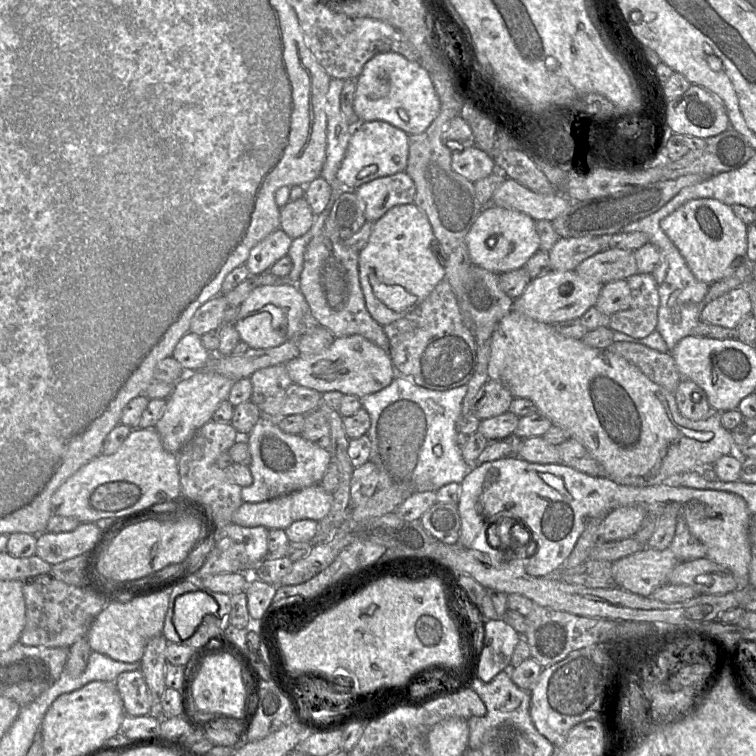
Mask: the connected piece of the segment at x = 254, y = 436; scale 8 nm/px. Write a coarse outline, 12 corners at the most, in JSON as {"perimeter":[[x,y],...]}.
{"perimeter":[[262,416],[243,502],[320,484],[331,454]]}

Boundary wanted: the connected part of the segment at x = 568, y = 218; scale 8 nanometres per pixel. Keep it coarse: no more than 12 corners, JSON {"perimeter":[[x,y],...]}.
{"perimeter":[[688,174],[571,206],[551,223],[559,238],[612,236],[655,213]]}

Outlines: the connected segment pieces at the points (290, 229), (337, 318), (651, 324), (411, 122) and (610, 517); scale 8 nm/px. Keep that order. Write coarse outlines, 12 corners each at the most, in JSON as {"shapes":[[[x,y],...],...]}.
{"shapes":[[[305,197],[280,209],[280,228],[303,236],[315,219]],[[323,227],[297,286],[313,322],[389,354],[366,308],[359,252]],[[652,274],[626,279],[630,306],[609,328],[633,338],[656,330],[660,298]],[[395,52],[356,78],[360,122],[423,133],[440,111],[427,71]],[[624,506],[607,513],[600,541],[633,536],[647,511]]]}

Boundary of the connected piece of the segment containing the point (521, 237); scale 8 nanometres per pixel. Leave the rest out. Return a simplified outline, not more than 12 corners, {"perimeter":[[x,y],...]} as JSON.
{"perimeter":[[485,206],[466,236],[472,265],[496,274],[540,249],[525,213]]}

